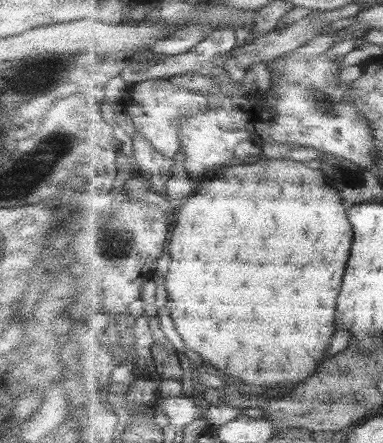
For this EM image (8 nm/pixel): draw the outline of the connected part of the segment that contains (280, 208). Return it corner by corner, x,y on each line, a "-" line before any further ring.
268,158
253,165
230,167
224,172
224,177
203,185
204,187
180,211
178,225
176,225
172,241
170,241
169,255
174,261
172,261
172,269
169,269
164,284
169,295
166,306
176,323
175,329
183,338
187,348
194,349
207,363
213,365
220,372
236,377
236,379
244,381
244,384
292,391
306,379
317,375
320,365
327,359
326,353
330,349
330,339
338,331
338,297
342,293
342,281
346,277
346,269
348,269
354,245
354,227
350,223
348,209
340,197
341,192
330,187
323,172
313,169
308,164

